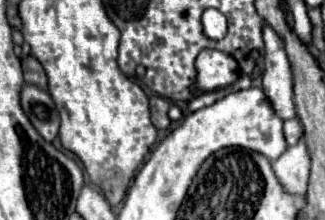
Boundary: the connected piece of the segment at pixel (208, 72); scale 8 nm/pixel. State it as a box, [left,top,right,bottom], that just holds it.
[192,48,240,94]

